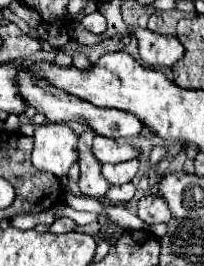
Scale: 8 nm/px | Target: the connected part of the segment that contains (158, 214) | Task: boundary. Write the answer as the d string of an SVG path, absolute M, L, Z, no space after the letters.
M147 195L139 201L137 205L139 219L145 223L169 223L171 221L171 211L167 207L167 201L159 195Z

